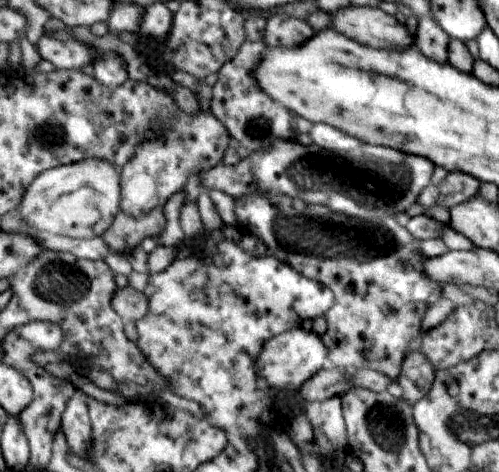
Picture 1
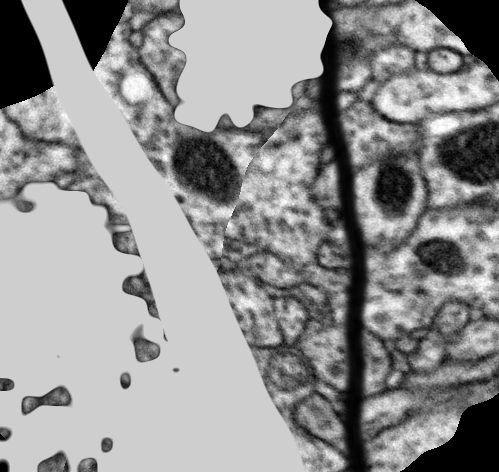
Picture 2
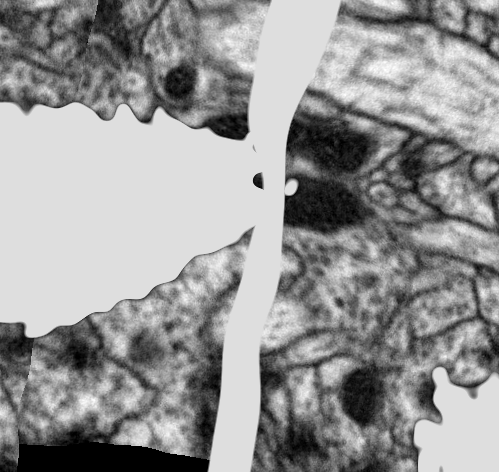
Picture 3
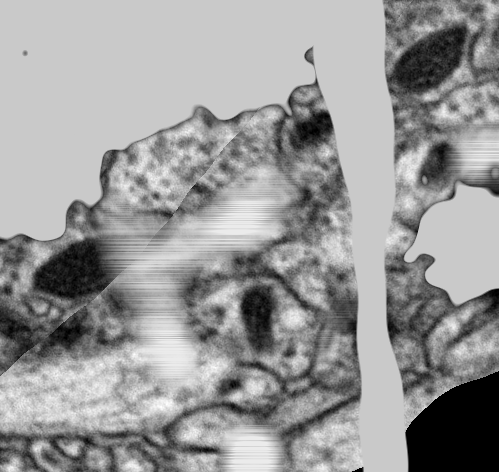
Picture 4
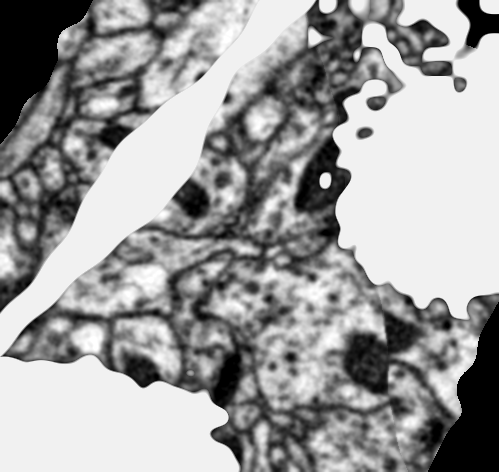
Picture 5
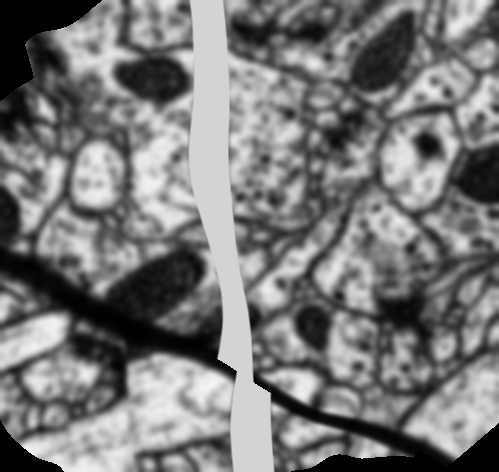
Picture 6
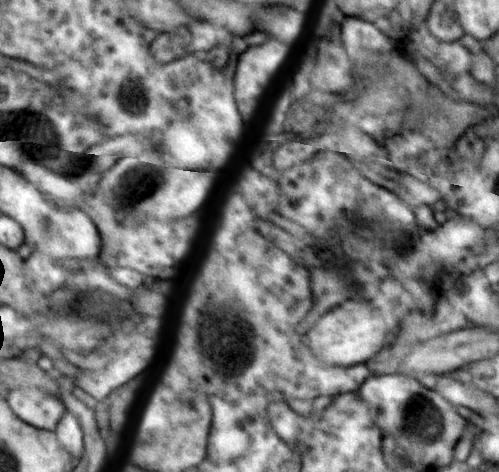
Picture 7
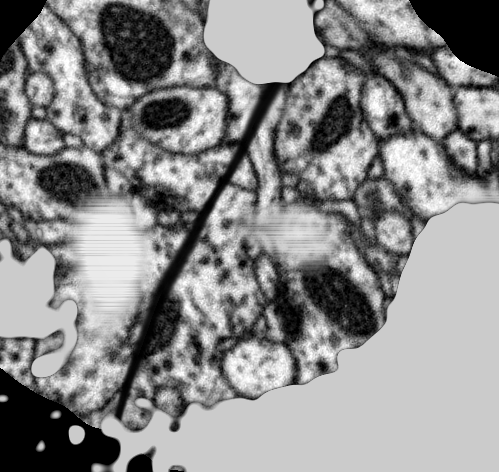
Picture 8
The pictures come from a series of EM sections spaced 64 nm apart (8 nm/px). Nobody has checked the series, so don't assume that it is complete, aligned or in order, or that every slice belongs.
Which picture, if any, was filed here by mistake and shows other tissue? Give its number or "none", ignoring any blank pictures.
none

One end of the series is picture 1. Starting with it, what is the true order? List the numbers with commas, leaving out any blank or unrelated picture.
1, 3, 6, 4, 5, 8, 7, 2

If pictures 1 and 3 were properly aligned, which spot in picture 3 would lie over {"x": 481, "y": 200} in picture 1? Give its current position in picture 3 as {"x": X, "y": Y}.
{"x": 453, "y": 170}

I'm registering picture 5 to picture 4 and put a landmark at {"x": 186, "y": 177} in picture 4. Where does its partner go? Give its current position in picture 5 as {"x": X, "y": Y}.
{"x": 294, "y": 310}

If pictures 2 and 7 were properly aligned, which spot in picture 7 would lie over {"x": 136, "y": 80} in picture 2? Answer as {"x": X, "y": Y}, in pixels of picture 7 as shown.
{"x": 225, "y": 446}

